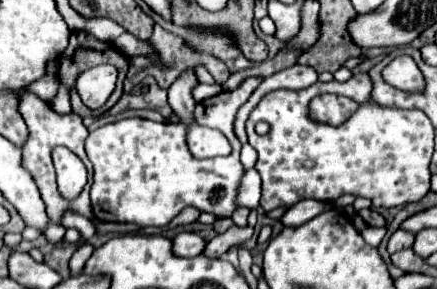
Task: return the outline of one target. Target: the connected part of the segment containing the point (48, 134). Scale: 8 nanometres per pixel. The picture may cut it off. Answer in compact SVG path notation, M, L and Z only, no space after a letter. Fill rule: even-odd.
M19 89L19 93L21 93L21 95L17 95L17 99L19 99L17 111L21 113L21 117L25 119L25 123L27 123L27 127L29 127L29 139L27 139L27 143L23 145L23 167L25 167L25 169L31 173L31 177L35 179L35 183L37 183L37 187L39 187L39 193L41 193L45 205L47 205L47 215L49 215L51 223L61 225L61 217L63 217L67 211L73 211L73 213L77 213L77 215L83 215L83 217L91 219L93 213L91 213L91 201L89 201L89 187L91 187L91 183L93 183L93 167L89 167L91 161L87 159L85 149L83 149L83 141L85 141L85 137L87 137L87 133L89 133L87 127L83 125L83 119L81 119L77 113L61 115L61 113L53 111L47 101L39 99L39 97L37 97L33 91L29 91L29 89ZM57 145L65 145L65 147L71 149L73 153L79 151L77 155L79 155L79 159L85 163L85 167L87 167L87 171L89 171L89 183L87 183L87 187L85 187L85 189L81 191L81 195L79 195L77 199L73 199L73 201L61 199L61 195L59 195L59 191L57 191L55 169L53 169L53 161L51 161L51 151L53 151L53 147L57 147Z

